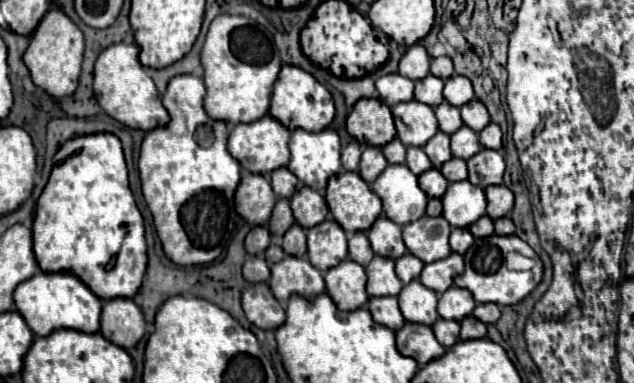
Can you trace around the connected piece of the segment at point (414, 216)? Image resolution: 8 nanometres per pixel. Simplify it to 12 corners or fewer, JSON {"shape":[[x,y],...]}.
{"shape":[[387,165],[371,187],[397,225],[425,215],[427,195],[407,165]]}

